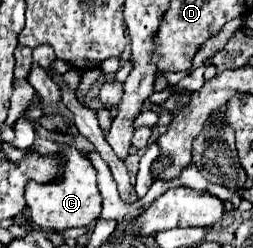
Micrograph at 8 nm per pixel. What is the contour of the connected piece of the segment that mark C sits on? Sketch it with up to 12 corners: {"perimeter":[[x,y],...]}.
{"perimeter":[[63,148],[65,176],[29,182],[31,222],[63,232],[101,216],[97,172]]}

